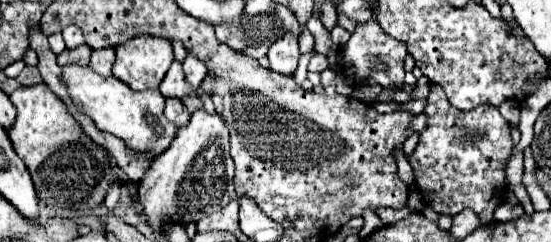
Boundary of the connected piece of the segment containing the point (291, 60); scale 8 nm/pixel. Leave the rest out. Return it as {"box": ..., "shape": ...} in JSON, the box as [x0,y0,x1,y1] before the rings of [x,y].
{"box":[268,34,298,76],"shape":[[[290,34],[282,36],[274,46],[268,50],[268,60],[270,60],[270,70],[284,74],[284,76],[294,76],[298,68],[298,40]]]}

